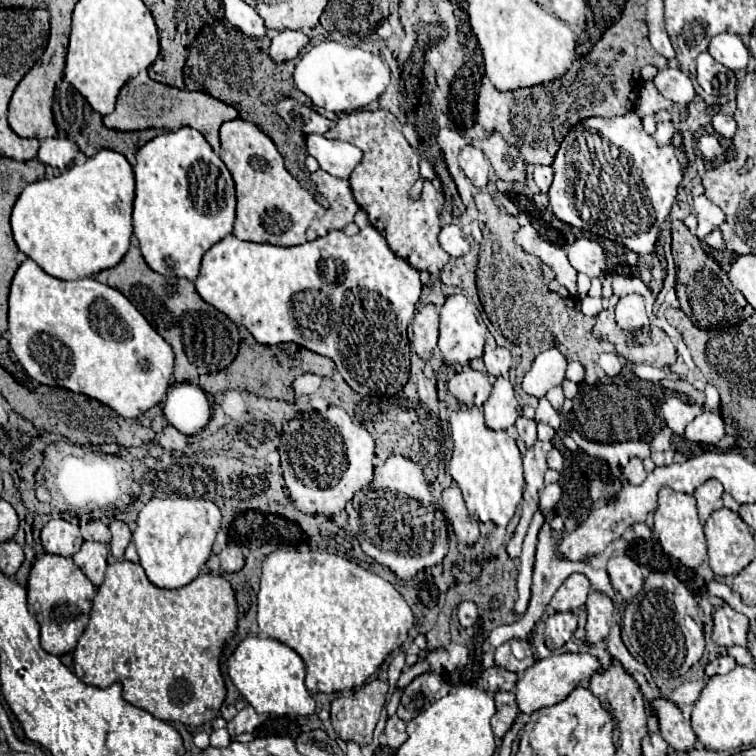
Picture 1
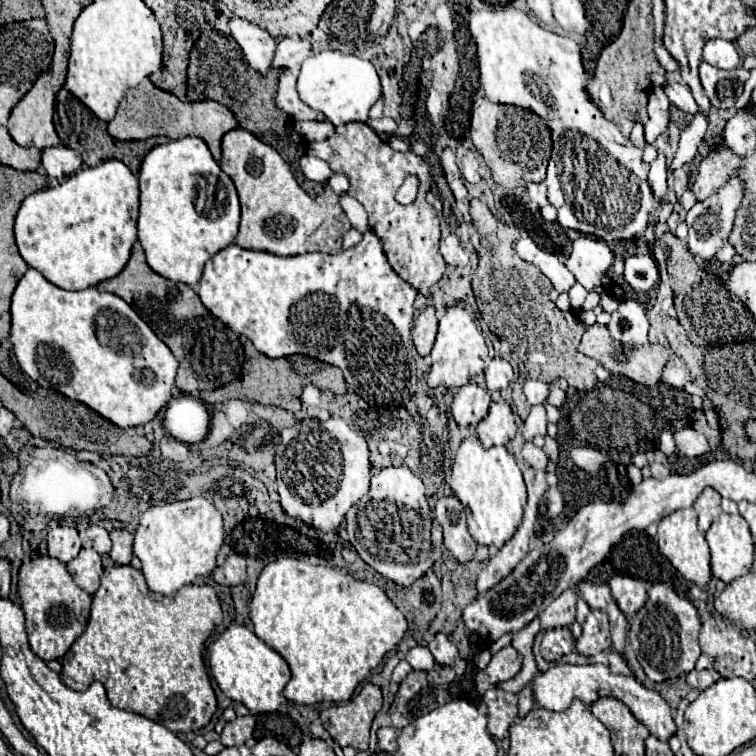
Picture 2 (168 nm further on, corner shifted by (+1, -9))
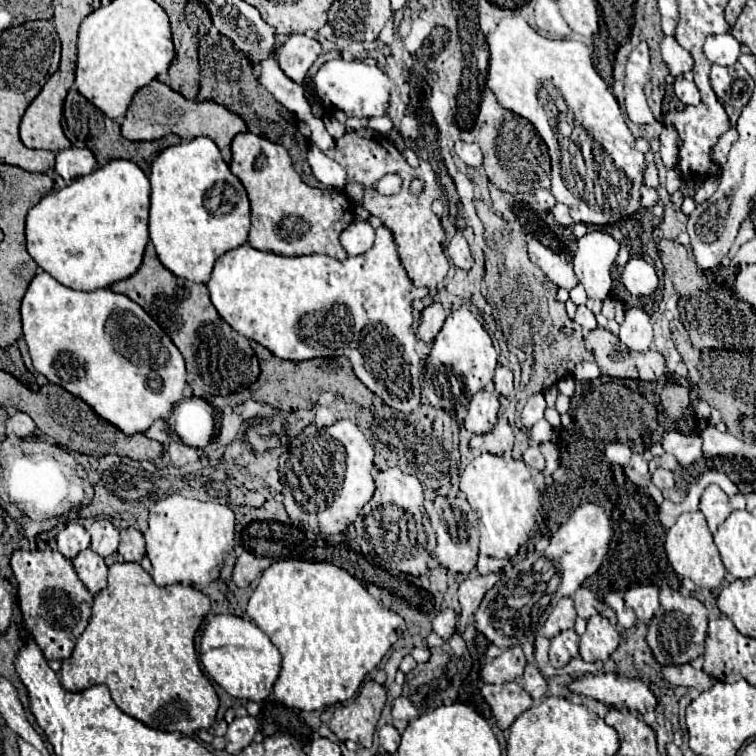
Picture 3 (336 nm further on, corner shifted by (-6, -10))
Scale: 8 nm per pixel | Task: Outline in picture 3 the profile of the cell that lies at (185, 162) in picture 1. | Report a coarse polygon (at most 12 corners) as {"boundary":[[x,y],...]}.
{"boundary":[[218,146],[158,154],[150,240],[176,276],[208,282],[248,240],[250,204]]}

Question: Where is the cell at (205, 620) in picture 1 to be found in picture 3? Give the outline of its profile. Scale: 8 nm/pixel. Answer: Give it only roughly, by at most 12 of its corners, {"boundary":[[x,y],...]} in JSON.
{"boundary":[[116,562],[68,692],[192,736],[218,696],[194,650],[210,600]]}

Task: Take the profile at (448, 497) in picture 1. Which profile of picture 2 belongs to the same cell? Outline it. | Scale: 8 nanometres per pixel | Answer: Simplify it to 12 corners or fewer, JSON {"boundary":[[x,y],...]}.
{"boundary":[[451,495],[435,505],[445,549],[459,561],[475,557],[461,501]]}

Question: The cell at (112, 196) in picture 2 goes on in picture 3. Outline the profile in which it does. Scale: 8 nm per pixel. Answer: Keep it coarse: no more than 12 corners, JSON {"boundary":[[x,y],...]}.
{"boundary":[[110,160],[46,194],[28,254],[92,292],[148,244],[148,176]]}

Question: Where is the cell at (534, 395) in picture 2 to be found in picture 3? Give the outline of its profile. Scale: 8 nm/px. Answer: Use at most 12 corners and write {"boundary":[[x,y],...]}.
{"boundary":[[542,393],[532,395],[521,413],[527,429],[544,416]]}

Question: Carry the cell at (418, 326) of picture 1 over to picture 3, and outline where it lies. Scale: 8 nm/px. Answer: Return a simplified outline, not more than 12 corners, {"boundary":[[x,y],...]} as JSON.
{"boundary":[[440,302],[422,310],[418,338],[430,346],[446,312]]}

